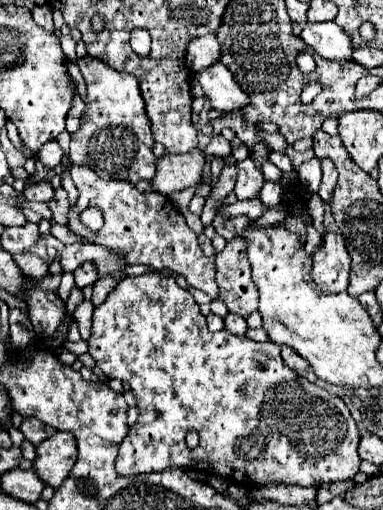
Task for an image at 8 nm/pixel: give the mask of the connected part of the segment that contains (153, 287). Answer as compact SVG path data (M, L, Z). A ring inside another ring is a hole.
M144 273L140 277L126 277L122 279L112 293L106 297L106 301L94 309L92 317L92 335L88 339L88 353L96 359L96 367L100 367L108 379L122 379L128 381L132 387L132 393L136 395L140 417L130 427L128 435L124 437L118 457L116 457L116 471L122 477L136 477L150 471L164 471L168 467L180 467L180 469L192 469L192 465L198 471L206 471L212 475L228 477L234 483L246 485L246 487L260 487L270 483L282 483L282 485L302 485L302 487L320 487L324 483L344 481L352 479L360 471L360 457L358 457L358 445L360 445L360 431L356 427L356 421L352 419L346 403L338 395L326 393L326 389L306 381L304 377L294 375L290 367L284 365L280 357L280 345L268 341L268 343L256 343L248 337L238 337L228 333L228 329L220 329L212 333L206 327L206 317L200 313L198 303L194 297L176 285L174 277L162 277L160 273ZM190 429L196 429L200 433L200 443L196 449L190 449L186 445L186 433Z

